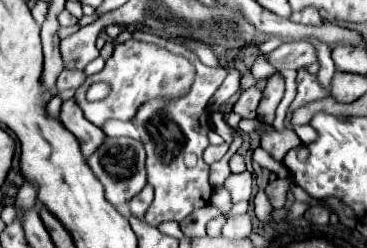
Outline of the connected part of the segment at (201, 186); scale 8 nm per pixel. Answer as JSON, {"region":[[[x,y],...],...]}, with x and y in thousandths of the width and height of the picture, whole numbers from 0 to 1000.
{"region":[[[362,129],[368,161],[411,169],[428,185],[455,194],[460,210],[504,226],[531,274],[537,274],[537,323],[531,347],[515,363],[515,379],[499,403],[455,411],[455,403],[417,403],[401,411],[384,452],[346,492],[302,484],[281,500],[281,532],[292,548],[357,548],[379,573],[390,573],[401,613],[401,734],[422,766],[422,806],[401,847],[395,895],[433,911],[450,887],[499,887],[510,863],[520,863],[531,839],[564,831],[575,798],[575,742],[569,742],[569,669],[553,653],[553,605],[569,589],[569,395],[586,379],[586,363],[602,347],[602,331],[619,306],[619,282],[608,266],[569,274],[542,250],[537,218],[526,218],[515,194],[504,194],[493,169],[466,169],[455,153],[439,153],[417,129]]]}

